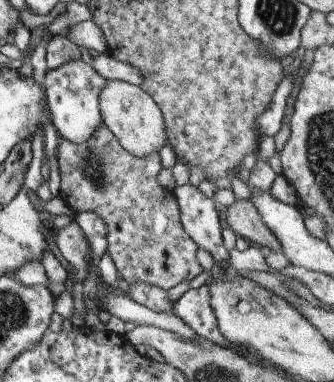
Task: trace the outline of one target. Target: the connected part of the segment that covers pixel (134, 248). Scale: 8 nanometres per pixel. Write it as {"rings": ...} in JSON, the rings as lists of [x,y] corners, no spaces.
{"rings":[[[102,123],[84,143],[73,144],[62,140],[56,146],[55,154],[61,177],[58,197],[76,214],[94,212],[103,219],[107,227],[106,253],[112,258],[120,277],[129,286],[148,284],[168,292],[177,283],[190,281],[194,276],[200,275],[202,269],[195,256],[198,247],[182,229],[175,197],[156,182],[156,175],[162,168],[158,152],[146,158],[130,155],[120,147],[118,140]]]}

